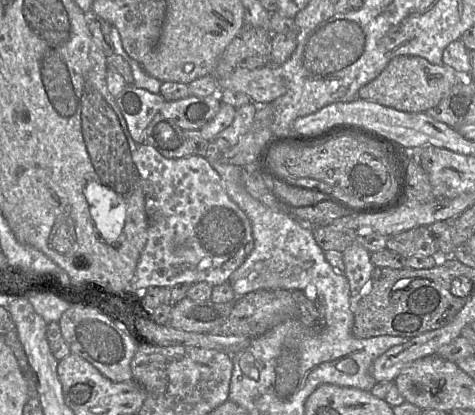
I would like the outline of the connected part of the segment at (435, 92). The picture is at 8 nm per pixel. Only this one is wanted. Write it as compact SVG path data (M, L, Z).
M401 55L394 57L384 70L358 91L359 99L376 102L405 112L426 112L436 106L459 81L458 74L445 64L431 64L419 56Z

